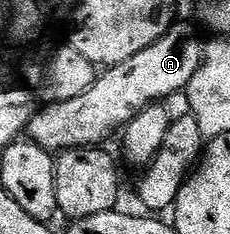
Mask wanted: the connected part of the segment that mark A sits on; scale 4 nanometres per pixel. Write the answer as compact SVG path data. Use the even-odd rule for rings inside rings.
M176 21L156 45L148 45L148 49L136 53L136 57L128 57L128 61L120 61L120 65L103 70L80 97L39 106L28 128L29 142L51 153L105 144L105 139L113 131L118 133L125 129L140 109L185 91L192 77L196 77L196 69L202 67L204 56L204 39L198 36L197 29L190 23Z

